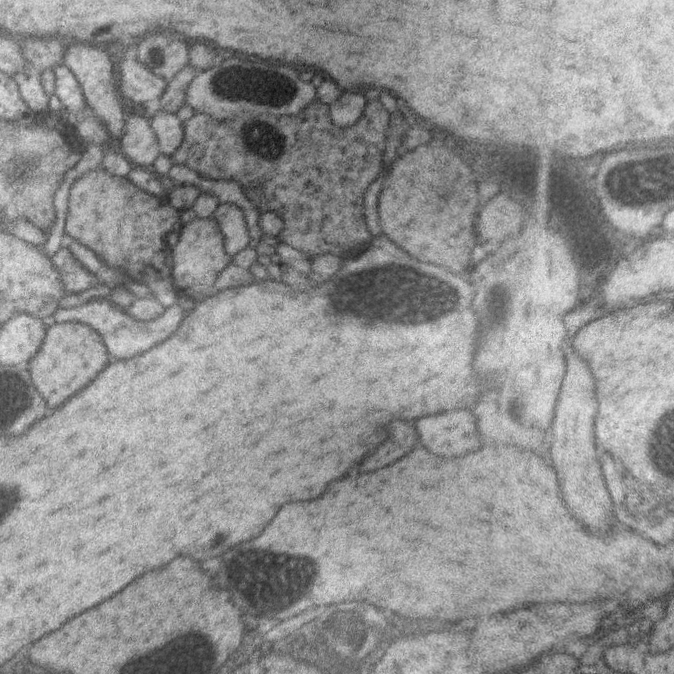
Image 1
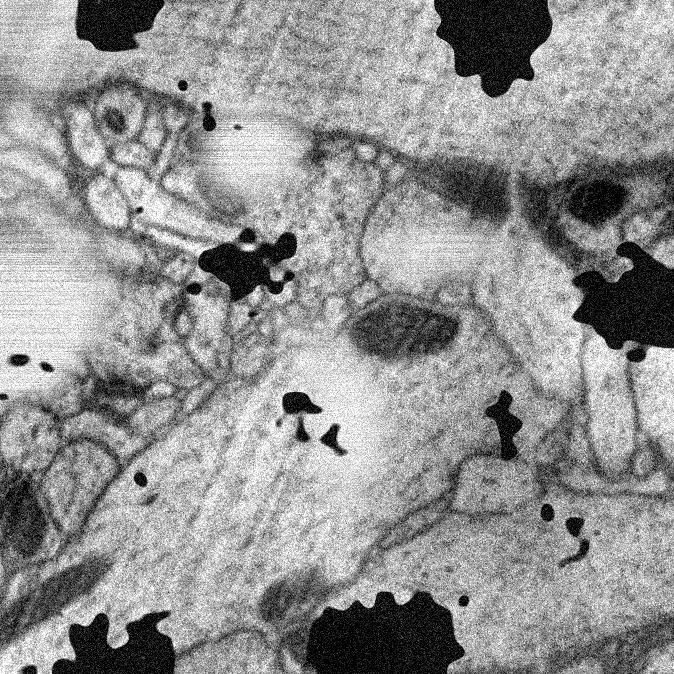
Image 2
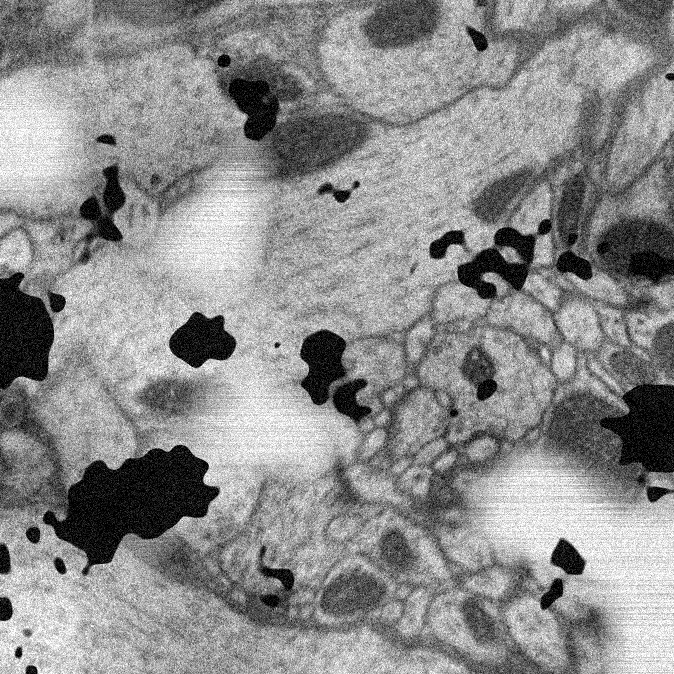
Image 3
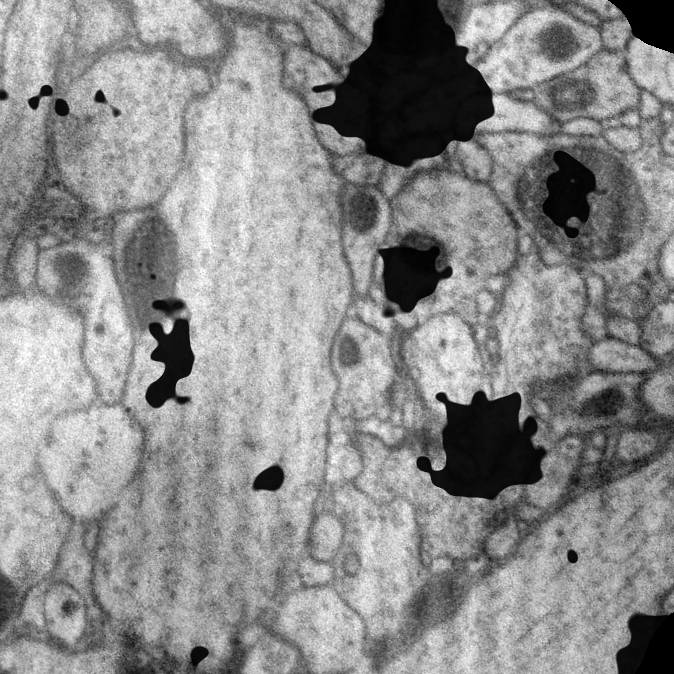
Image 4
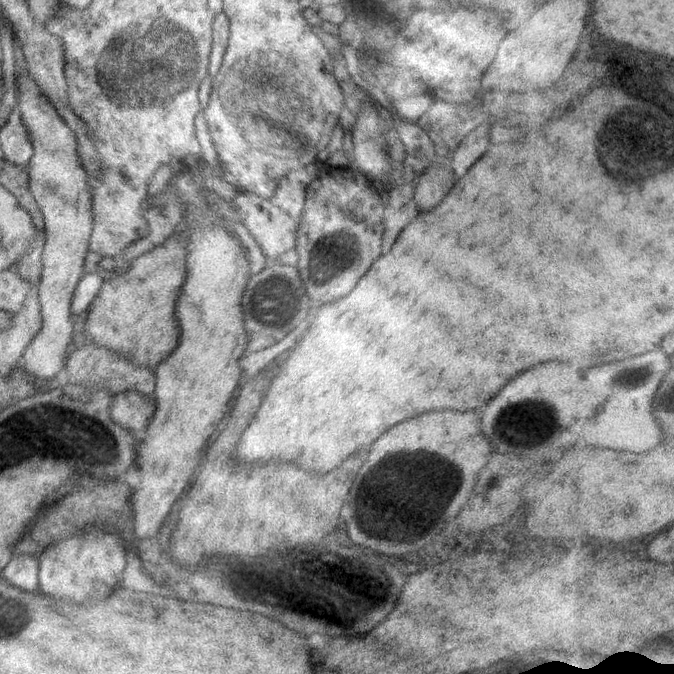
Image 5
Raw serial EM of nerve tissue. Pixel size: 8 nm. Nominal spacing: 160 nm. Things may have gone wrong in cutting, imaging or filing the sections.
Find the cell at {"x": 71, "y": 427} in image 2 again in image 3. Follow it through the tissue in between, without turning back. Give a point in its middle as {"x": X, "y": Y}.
{"x": 549, "y": 294}

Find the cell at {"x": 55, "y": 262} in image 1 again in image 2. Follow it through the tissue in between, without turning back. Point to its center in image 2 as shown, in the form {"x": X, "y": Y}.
{"x": 61, "y": 394}

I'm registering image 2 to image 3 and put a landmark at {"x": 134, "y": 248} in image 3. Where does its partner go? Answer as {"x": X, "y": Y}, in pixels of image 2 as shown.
{"x": 493, "y": 463}

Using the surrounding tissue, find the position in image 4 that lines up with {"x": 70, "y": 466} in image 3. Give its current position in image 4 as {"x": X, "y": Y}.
{"x": 298, "y": 645}

